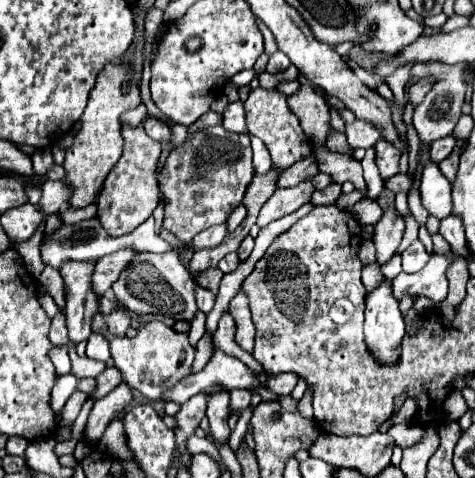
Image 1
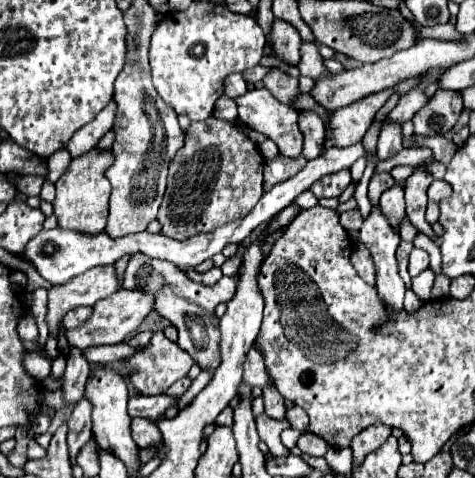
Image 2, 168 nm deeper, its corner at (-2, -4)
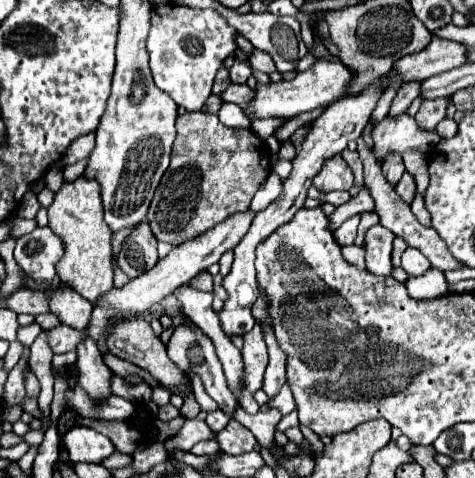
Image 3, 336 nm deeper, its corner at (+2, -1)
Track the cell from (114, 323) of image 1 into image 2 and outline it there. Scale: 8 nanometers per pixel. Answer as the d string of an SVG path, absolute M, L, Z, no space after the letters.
M119 288L113 296L99 300L93 306L93 316L87 320L85 326L69 330L67 332L67 340L71 346L77 348L89 348L89 346L99 346L99 344L117 344L123 342L131 332L135 332L139 328L139 324L143 322L143 318L153 310L153 296L145 294L145 292L135 292L135 290L125 290Z

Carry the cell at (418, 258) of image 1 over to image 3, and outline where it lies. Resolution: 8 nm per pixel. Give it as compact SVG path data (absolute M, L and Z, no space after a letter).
M407 247L401 257L401 267L407 271L407 275L423 275L431 265L429 259L425 259L419 249Z

